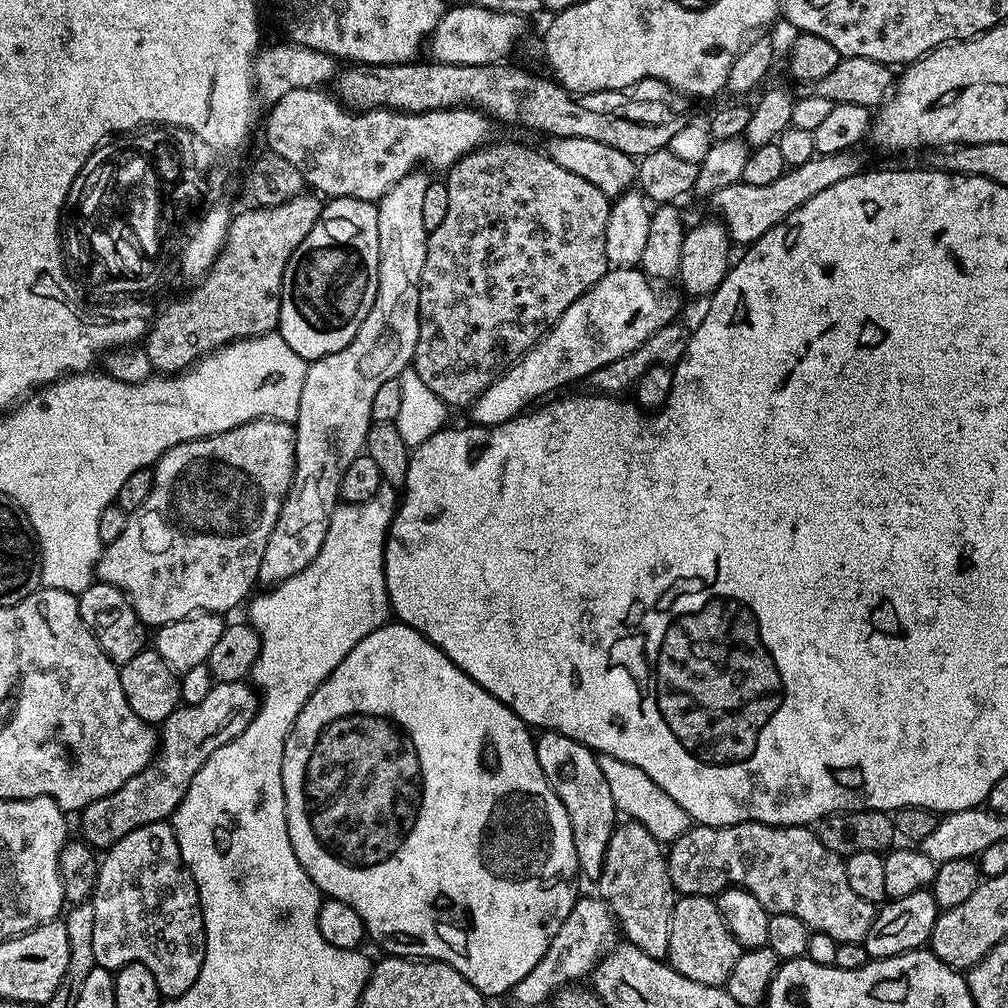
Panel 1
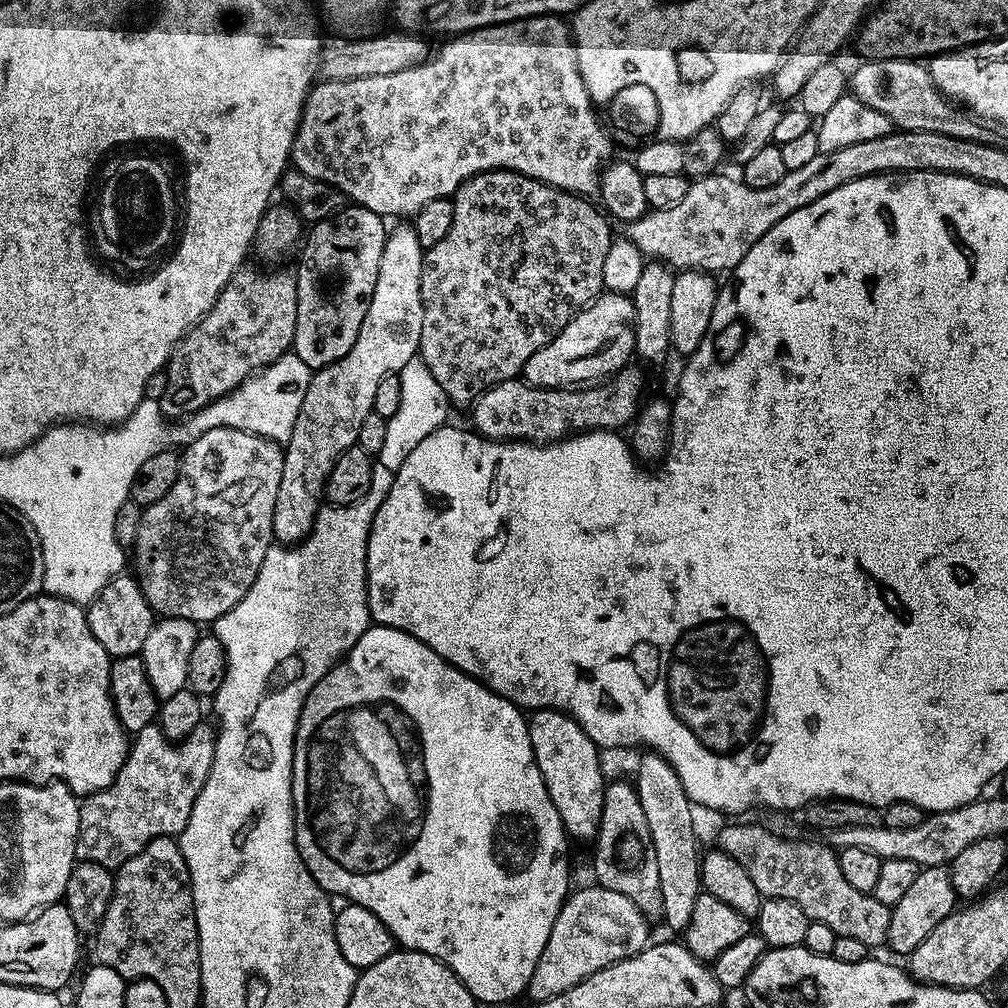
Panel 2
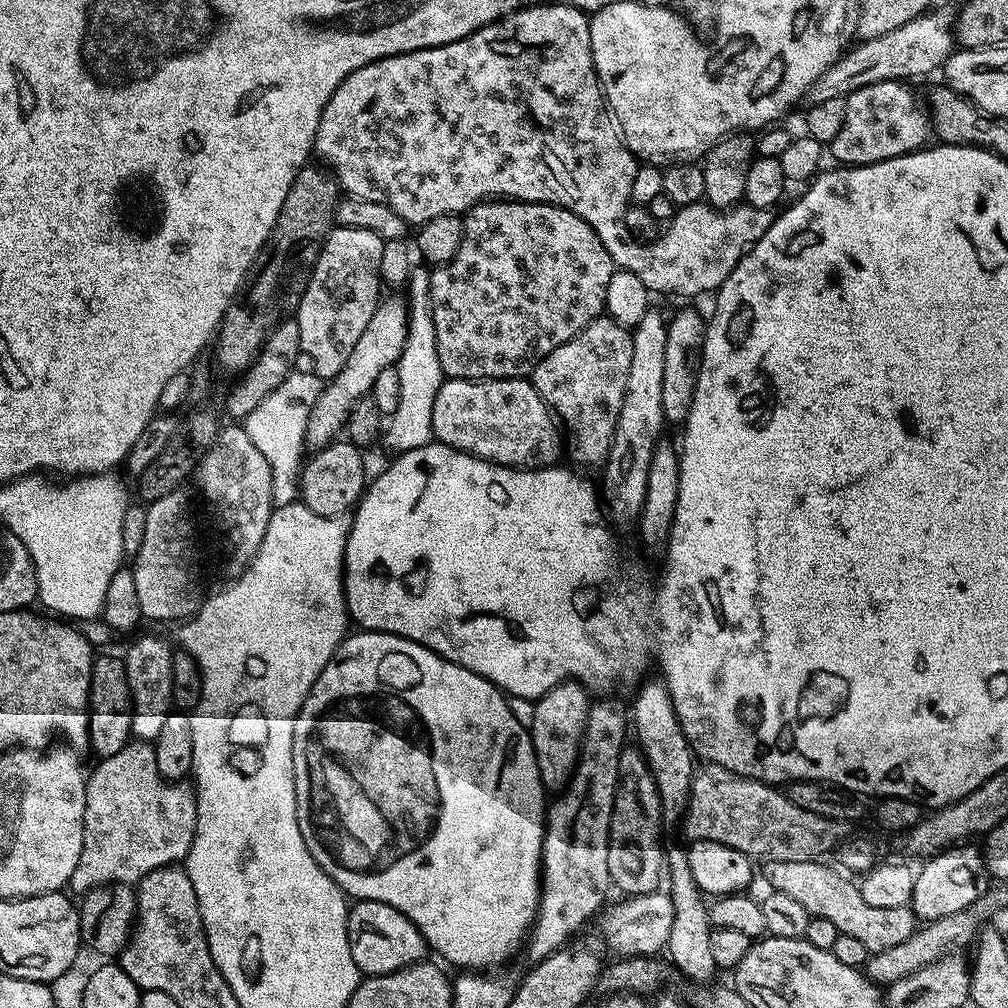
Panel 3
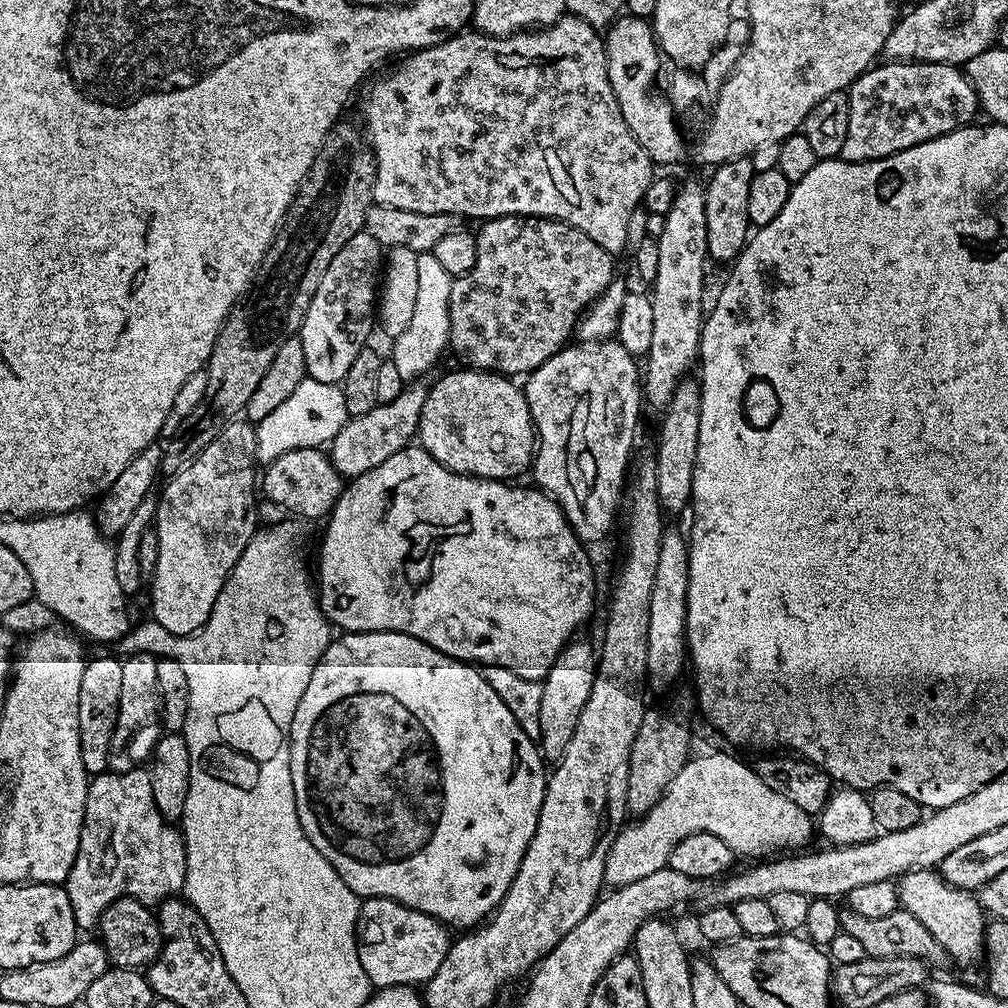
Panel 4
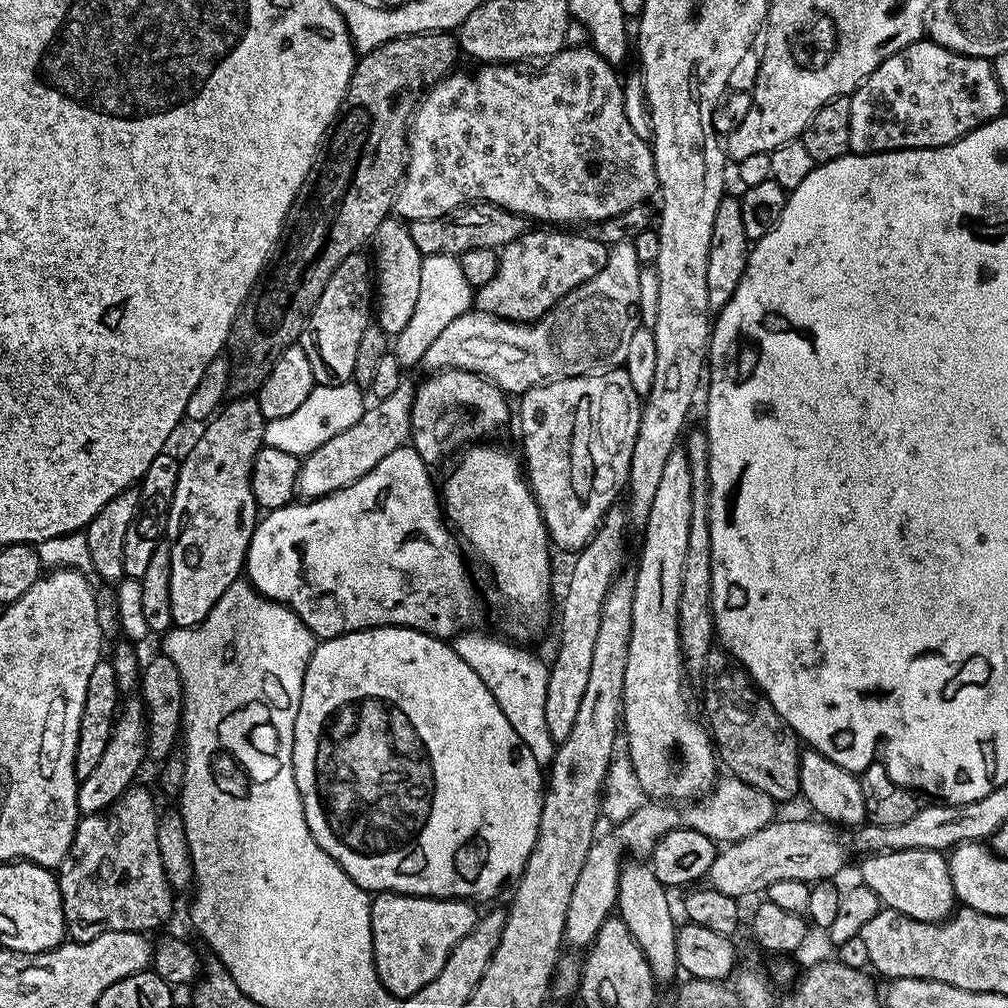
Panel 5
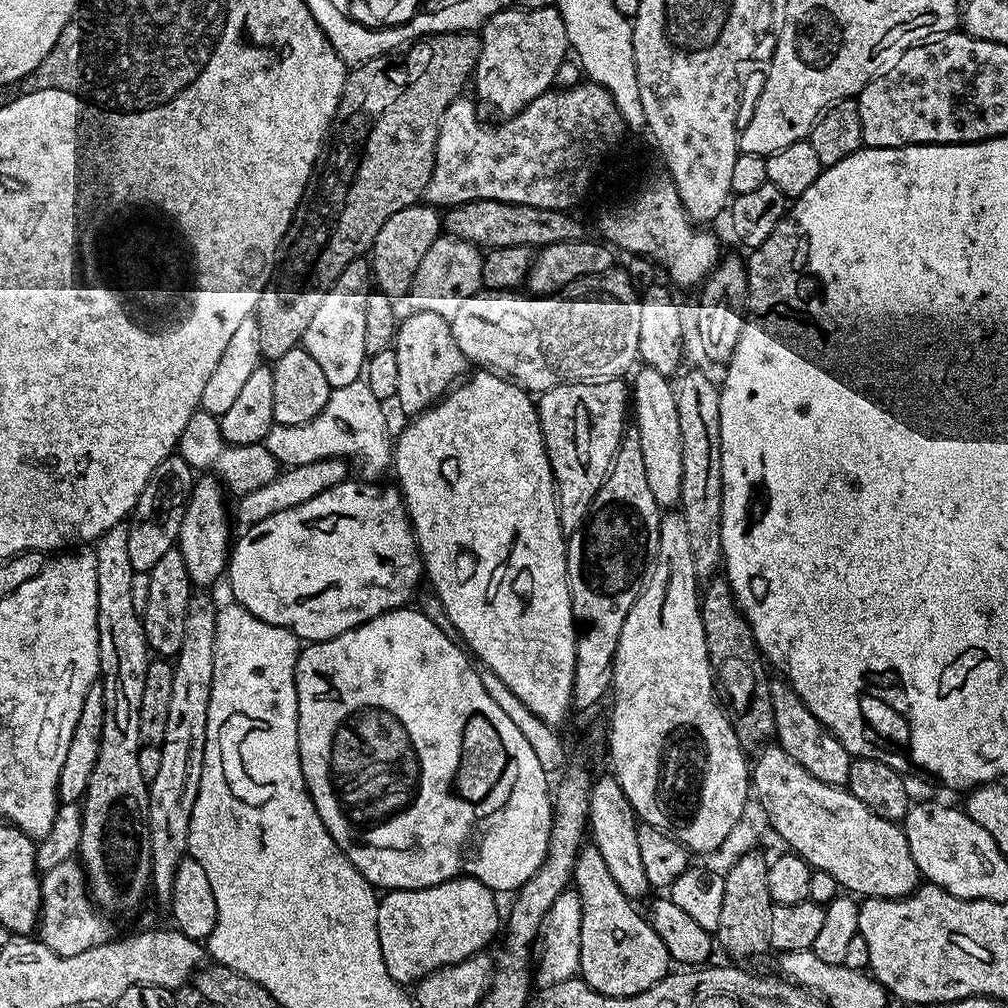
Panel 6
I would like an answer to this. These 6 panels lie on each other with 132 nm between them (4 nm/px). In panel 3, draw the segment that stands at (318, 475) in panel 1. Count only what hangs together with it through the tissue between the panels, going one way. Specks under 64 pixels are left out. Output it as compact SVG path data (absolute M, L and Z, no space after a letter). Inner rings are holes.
M392 296L381 299L374 310L374 318L370 318L366 330L362 330L362 338L358 338L358 346L354 346L350 358L346 358L346 366L331 381L323 385L318 402L312 411L310 422L306 426L305 445L315 450L333 443L345 431L350 410L371 393L374 378L382 374L382 370L393 367L402 354L403 344L407 340L409 305Z

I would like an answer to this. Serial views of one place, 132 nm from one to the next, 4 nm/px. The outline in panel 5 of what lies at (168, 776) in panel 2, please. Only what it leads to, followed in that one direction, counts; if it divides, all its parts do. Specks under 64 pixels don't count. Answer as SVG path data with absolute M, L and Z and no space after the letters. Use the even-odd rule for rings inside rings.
M133 786L103 812L95 812L93 816L81 815L76 821L74 842L58 869L64 927L75 943L85 944L103 932L148 934L151 928L160 928L171 918L174 893L158 854L157 819L158 811L151 794L144 788Z

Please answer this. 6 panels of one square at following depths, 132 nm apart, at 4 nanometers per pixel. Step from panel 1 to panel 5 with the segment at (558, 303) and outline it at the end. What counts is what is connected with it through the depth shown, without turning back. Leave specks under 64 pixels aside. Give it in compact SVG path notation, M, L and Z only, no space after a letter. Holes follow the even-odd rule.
M526 230L514 242L510 242L505 248L499 249L500 261L496 267L494 278L486 282L486 286L475 289L474 304L479 311L488 312L503 320L515 320L518 324L530 324L539 316L548 313L556 303L570 290L582 286L582 282L590 282L602 266L606 266L609 245L598 242L587 234L575 236L572 230L548 230L552 232L532 232Z

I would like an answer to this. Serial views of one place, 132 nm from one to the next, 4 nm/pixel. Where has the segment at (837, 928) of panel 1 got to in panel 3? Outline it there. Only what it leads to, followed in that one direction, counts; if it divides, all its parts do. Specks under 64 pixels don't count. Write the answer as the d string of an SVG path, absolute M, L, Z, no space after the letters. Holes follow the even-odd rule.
M769 860L763 868L768 875L767 887L771 891L781 892L802 902L802 906L806 906L809 917L817 916L834 922L840 934L850 934L850 938L862 942L862 946L866 946L869 954L890 950L890 946L898 946L898 942L910 938L910 934L914 934L917 930L918 921L911 907L893 906L890 910L882 910L879 906L866 906L860 893L859 883L841 874L835 867L827 868L820 860L810 862Z

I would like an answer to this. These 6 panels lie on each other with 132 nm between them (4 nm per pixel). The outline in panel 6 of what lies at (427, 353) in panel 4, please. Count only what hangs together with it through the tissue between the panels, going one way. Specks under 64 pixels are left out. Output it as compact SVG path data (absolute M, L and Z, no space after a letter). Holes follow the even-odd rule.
M437 237L418 265L406 302L415 312L434 313L451 320L465 298L481 291L482 260L483 255L475 245L455 237Z

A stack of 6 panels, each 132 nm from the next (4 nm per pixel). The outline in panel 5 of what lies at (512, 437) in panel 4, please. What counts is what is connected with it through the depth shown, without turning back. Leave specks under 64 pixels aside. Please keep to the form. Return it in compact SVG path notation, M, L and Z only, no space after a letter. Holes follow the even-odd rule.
M445 368L442 372L431 373L427 378L429 380L415 385L410 437L411 447L415 448L425 464L435 466L451 452L459 453L465 446L495 437L492 435L499 428L507 426L509 397L484 376L461 368Z

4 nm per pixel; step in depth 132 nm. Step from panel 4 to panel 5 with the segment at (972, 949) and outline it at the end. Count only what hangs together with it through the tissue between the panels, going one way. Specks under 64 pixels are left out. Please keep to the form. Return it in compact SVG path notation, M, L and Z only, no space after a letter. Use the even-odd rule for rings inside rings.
M898 850L897 852L874 852L863 857L859 879L874 894L878 894L884 908L934 924L948 919L957 907L954 882L948 870L948 856L934 850Z

